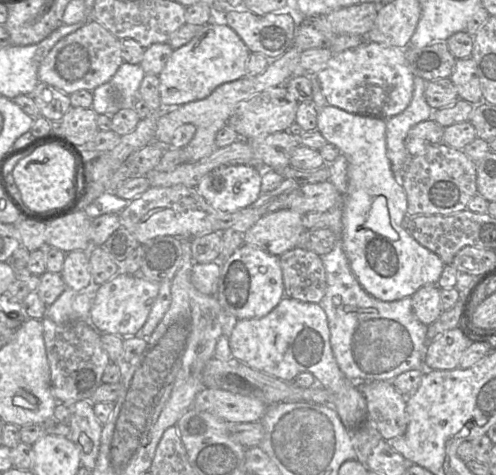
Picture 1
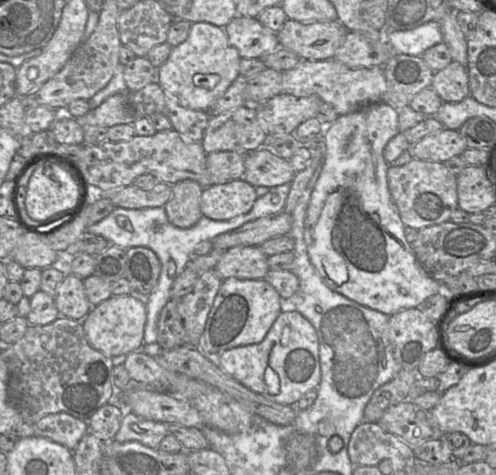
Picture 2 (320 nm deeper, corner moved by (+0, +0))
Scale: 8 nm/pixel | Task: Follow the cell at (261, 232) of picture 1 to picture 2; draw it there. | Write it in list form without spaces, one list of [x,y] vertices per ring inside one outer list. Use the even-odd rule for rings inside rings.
[[[235,246],[225,251],[214,270],[223,280],[232,277],[240,280],[264,279],[269,271],[268,257],[261,251],[259,246]]]

